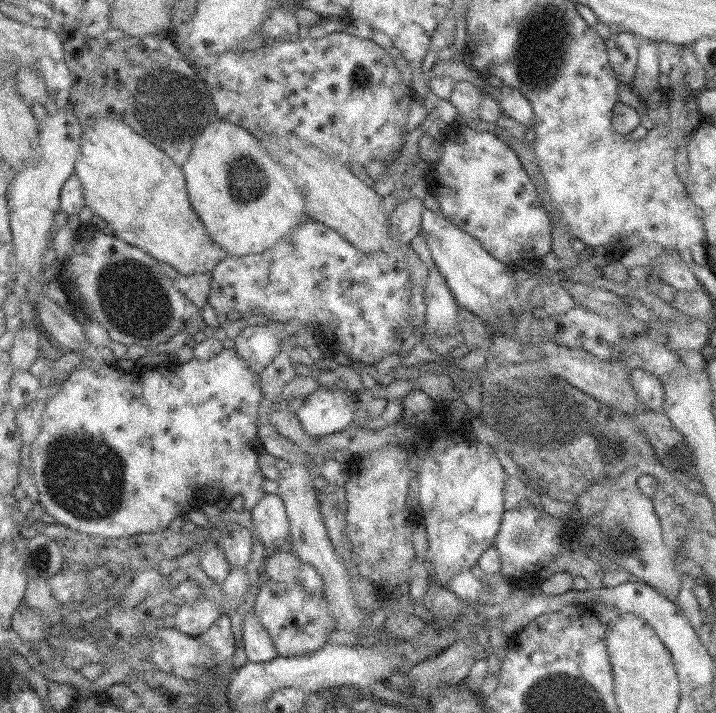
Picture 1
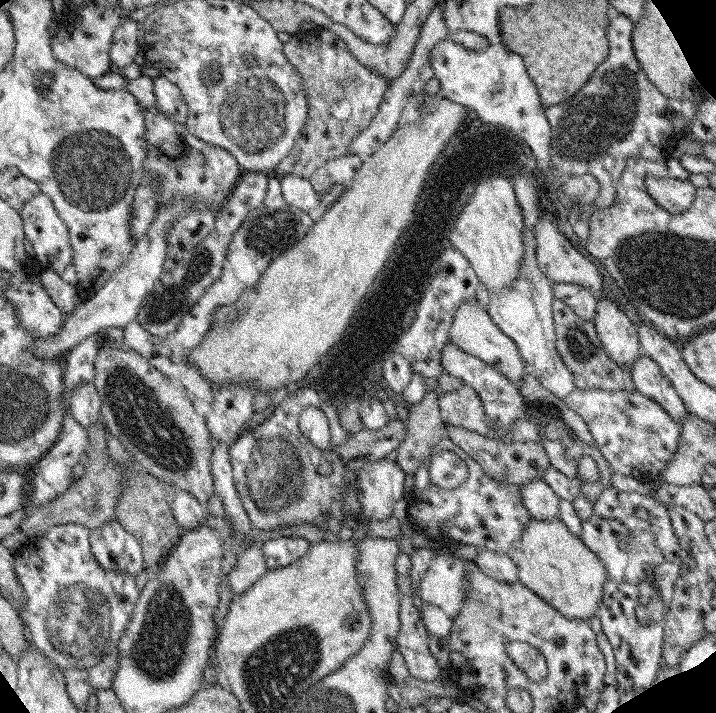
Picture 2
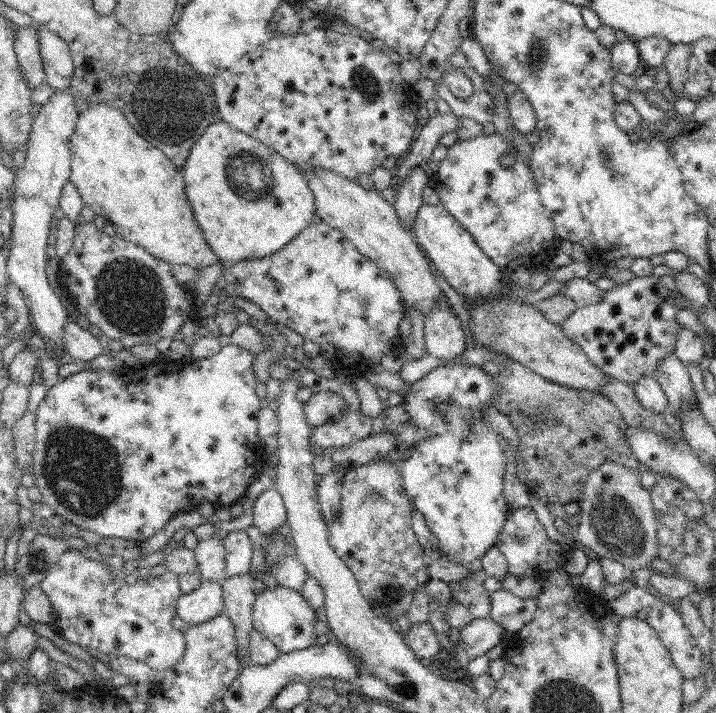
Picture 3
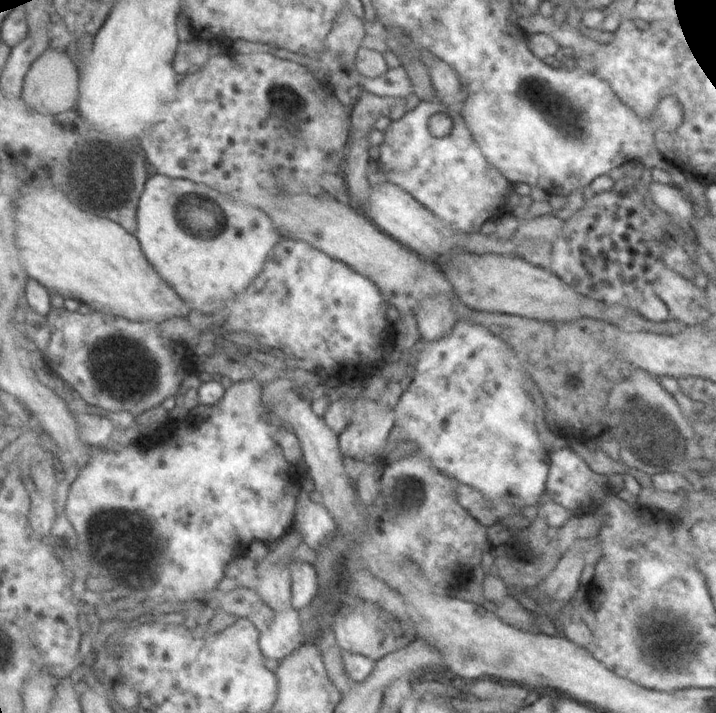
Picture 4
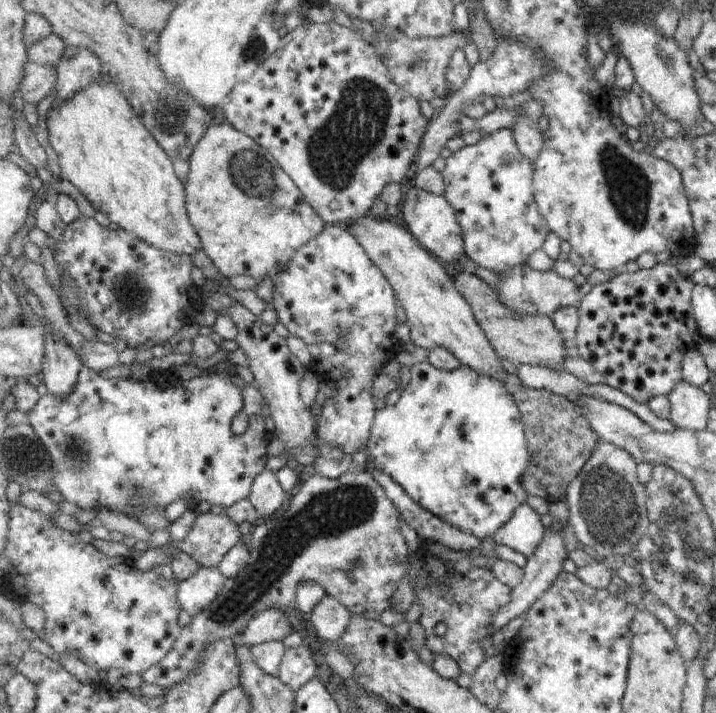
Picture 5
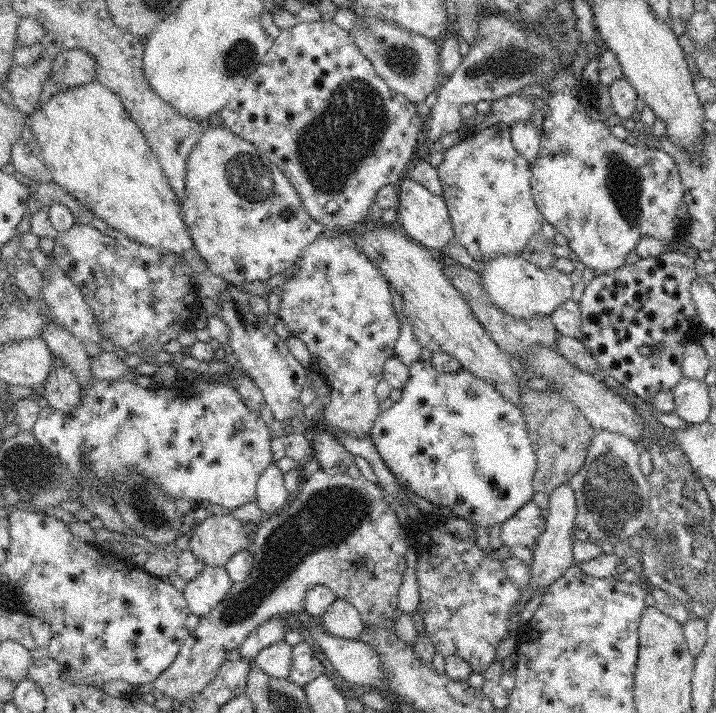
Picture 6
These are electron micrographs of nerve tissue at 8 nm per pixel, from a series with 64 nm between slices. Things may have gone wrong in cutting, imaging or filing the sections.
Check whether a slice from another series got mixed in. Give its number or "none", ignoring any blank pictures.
2

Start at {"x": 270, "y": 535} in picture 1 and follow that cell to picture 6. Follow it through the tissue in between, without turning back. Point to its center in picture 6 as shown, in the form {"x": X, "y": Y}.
{"x": 272, "y": 495}

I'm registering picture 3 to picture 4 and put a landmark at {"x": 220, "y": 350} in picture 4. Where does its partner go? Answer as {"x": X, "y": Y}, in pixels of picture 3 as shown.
{"x": 228, "y": 309}

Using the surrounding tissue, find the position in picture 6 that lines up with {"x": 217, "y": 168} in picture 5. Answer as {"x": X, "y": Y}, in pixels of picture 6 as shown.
{"x": 212, "y": 172}

